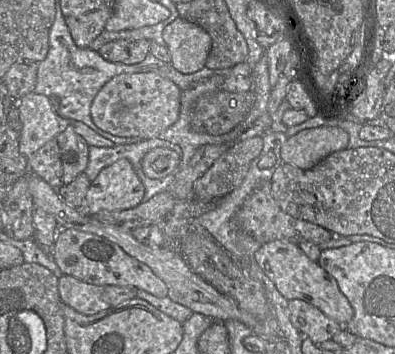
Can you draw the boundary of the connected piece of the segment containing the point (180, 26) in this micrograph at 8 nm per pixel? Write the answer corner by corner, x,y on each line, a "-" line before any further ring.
179,17
164,28
163,39
177,71
191,74
205,67
212,40
202,27

